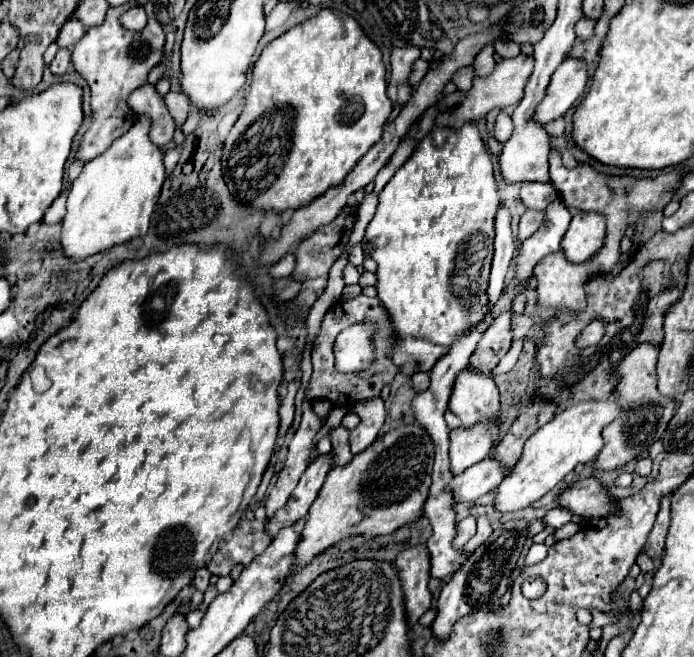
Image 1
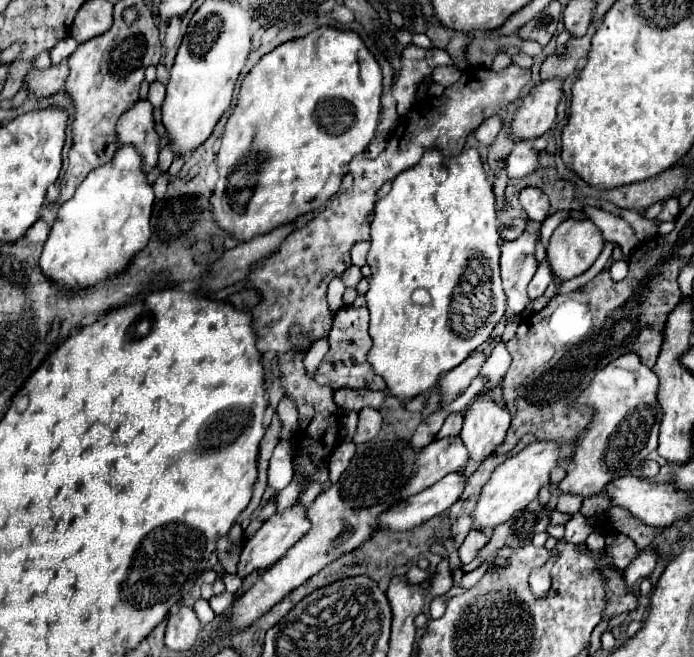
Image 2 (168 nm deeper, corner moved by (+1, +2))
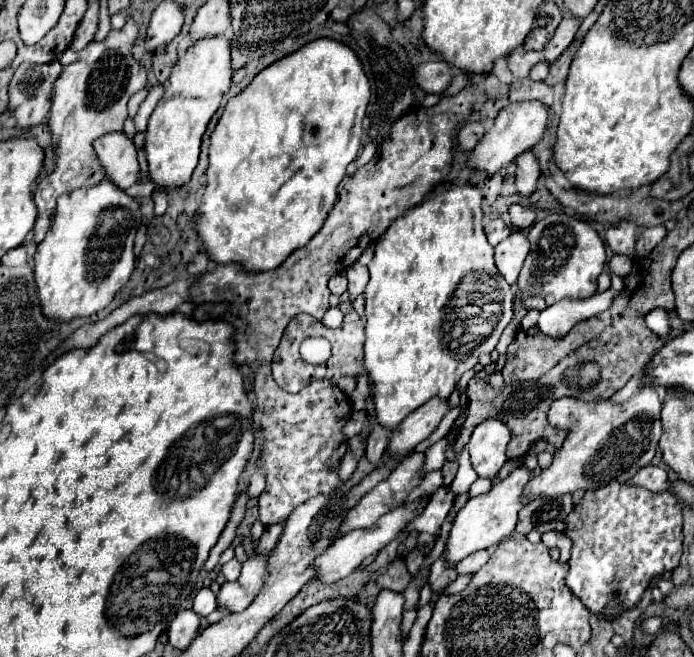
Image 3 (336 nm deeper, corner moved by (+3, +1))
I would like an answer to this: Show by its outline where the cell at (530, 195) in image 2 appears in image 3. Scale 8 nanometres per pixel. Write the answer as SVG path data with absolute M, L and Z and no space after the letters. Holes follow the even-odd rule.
M511 205L509 207L509 215L511 215L511 227L513 229L529 229L535 221L537 221L537 213L533 207L525 207L525 205Z

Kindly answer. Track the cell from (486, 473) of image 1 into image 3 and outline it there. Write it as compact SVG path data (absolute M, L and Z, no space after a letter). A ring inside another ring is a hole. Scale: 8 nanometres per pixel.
M417 501L411 503L409 507L405 505L399 505L397 509L389 511L385 517L381 517L373 527L367 527L367 529L355 529L353 533L347 533L343 537L339 537L333 545L329 545L329 549L325 549L321 553L321 557L315 557L313 559L313 569L315 569L315 579L325 583L325 585L331 585L343 577L347 577L351 571L355 571L361 561L373 553L377 553L379 549L383 549L385 545L389 545L415 517L415 507L417 507Z

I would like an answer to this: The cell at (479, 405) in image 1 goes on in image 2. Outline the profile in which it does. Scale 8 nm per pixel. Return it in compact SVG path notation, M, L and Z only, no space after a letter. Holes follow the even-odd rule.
M489 392L479 394L465 412L461 440L467 446L473 460L483 460L495 452L495 446L503 442L509 428L509 410L495 404Z

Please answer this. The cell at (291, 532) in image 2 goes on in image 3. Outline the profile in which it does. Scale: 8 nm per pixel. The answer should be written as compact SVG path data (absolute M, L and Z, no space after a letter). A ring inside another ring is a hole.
M249 557L243 563L241 577L233 583L225 581L217 593L217 609L225 609L229 613L237 613L247 609L253 597L259 593L265 579L265 561L267 557Z

